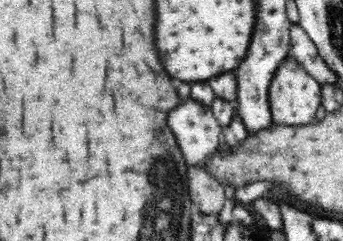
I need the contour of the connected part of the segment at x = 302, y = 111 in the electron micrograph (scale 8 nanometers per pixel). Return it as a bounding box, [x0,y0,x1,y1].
[267,54,322,126]

